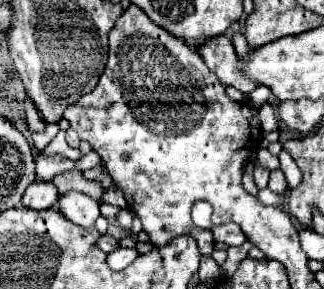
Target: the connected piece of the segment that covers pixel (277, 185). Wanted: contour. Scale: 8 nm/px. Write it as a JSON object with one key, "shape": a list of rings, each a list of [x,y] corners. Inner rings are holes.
{"shape":[[[273,170],[273,172],[271,172],[271,178],[269,178],[269,190],[273,190],[273,192],[279,194],[279,196],[285,194],[285,190],[287,190],[287,180],[285,180],[285,176],[283,176],[281,170]]]}

